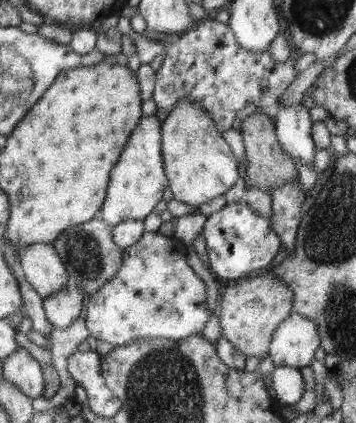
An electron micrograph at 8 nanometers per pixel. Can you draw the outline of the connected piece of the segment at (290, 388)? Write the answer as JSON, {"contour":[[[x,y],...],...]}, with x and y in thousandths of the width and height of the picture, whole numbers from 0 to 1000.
{"contour":[[[772,865],[764,882],[764,936],[784,955],[829,955],[857,924],[857,898],[831,868]]]}

